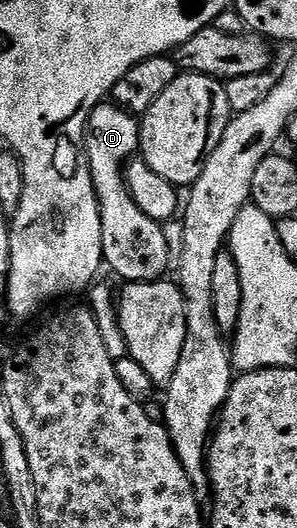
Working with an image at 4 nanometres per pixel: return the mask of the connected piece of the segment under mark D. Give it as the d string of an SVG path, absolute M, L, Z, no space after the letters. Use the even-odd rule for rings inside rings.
M103 101L94 108L86 123L86 155L90 158L90 172L100 209L102 230L102 258L126 283L153 283L161 280L172 267L172 243L166 240L163 224L140 213L140 205L132 201L126 184L126 168L139 154L140 123L130 112L113 101Z

